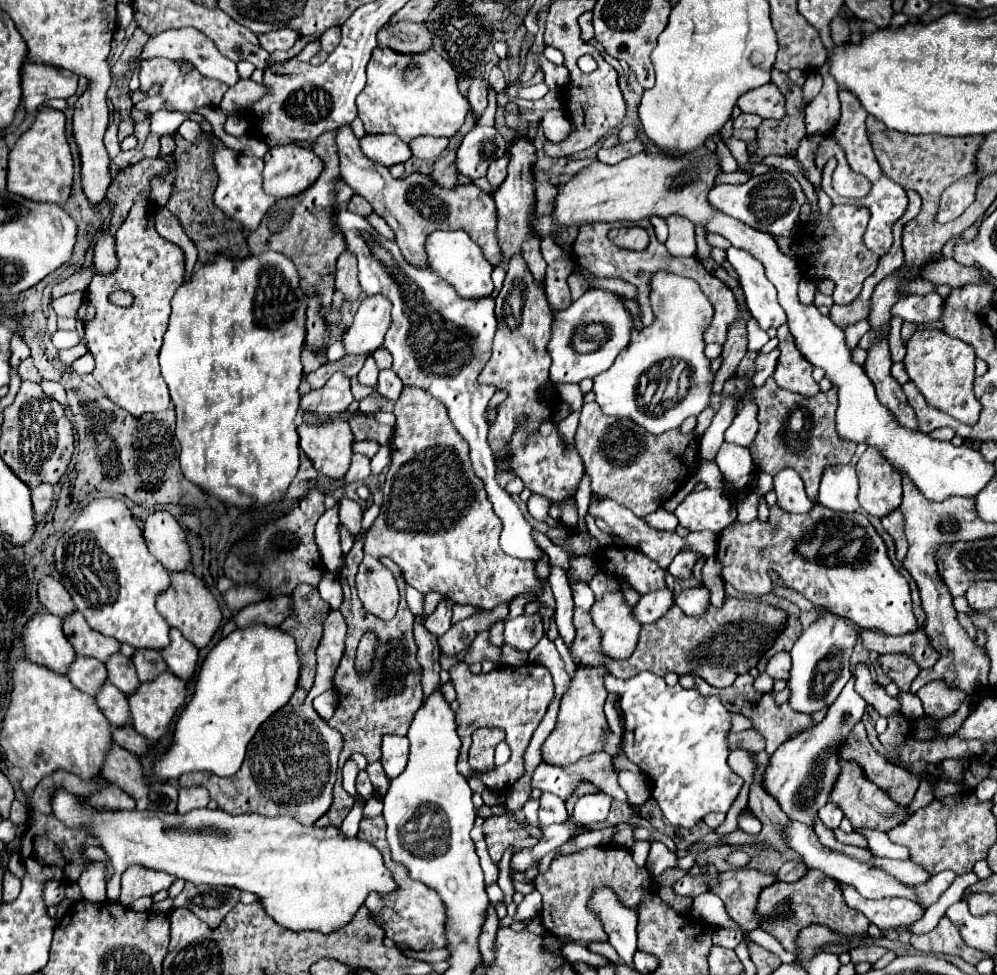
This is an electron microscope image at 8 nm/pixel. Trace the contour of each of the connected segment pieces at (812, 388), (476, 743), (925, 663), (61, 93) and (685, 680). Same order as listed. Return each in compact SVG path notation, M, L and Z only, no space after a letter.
M779 327L777 339L779 339L777 349L781 351L781 355L777 359L777 369L773 373L773 379L777 381L777 385L783 389L789 389L793 393L807 395L807 397L813 397L815 393L819 393L819 385L811 377L813 365L795 347L789 327Z
M477 729L473 731L473 745L469 755L483 755L483 759L493 759L495 747L505 739L501 729Z
M923 629L919 633L909 633L907 637L887 637L875 631L863 631L861 641L867 651L875 651L879 655L881 653L903 653L915 663L919 663L919 669L929 669L939 659L939 655L935 655L935 651L931 649Z
M25 61L21 67L21 89L27 111L35 113L45 99L67 99L73 95L77 91L77 75L67 69Z
M747 673L747 675L741 675L741 677L735 681L735 685L731 685L731 687L727 687L727 689L715 689L715 687L707 685L703 679L699 679L699 677L695 677L695 675L683 675L683 677L679 679L679 683L683 685L683 689L695 689L695 691L699 691L699 693L705 695L705 697L715 695L715 697L721 699L721 703L723 703L723 707L725 707L727 711L731 711L731 713L741 713L741 715L749 717L749 719L753 721L755 729L757 729L759 733L763 733L763 737L765 737L765 741L767 741L767 749L765 749L765 751L767 751L769 755L775 753L775 749L785 741L785 737L787 737L789 733L793 733L793 731L797 731L797 729L801 729L801 727L807 727L807 725L811 723L809 715L791 711L791 707L789 707L787 703L785 703L785 705L777 705L777 703L773 701L773 697L769 697L769 693L759 693L759 691L753 687L753 677L751 677L749 673Z

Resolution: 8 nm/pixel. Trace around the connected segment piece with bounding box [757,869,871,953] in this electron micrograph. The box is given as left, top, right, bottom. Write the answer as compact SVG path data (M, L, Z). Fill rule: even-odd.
M811 869L811 873L807 873L807 877L803 877L803 881L795 881L795 883L777 881L777 883L765 887L757 901L761 929L765 929L773 937L777 937L777 941L783 945L783 949L791 951L791 953L797 951L795 941L799 937L799 931L809 925L815 925L815 923L825 925L833 933L841 933L849 939L865 937L871 923L867 921L867 917L863 913L851 909L843 901L841 885L839 885L839 881L835 881L835 887L833 887L833 881L835 881L833 877Z

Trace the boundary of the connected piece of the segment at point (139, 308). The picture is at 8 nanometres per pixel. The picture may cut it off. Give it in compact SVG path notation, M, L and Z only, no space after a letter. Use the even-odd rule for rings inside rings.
M141 195L135 201L127 219L117 229L115 237L117 237L117 253L119 253L119 273L111 275L111 277L93 277L93 281L89 285L89 301L97 309L97 315L91 323L85 325L85 341L87 341L89 353L95 357L95 363L97 363L97 367L93 371L93 377L101 383L101 387L105 389L109 399L115 405L119 405L121 409L129 411L131 415L141 417L145 413L165 411L171 405L169 389L167 389L167 383L161 377L157 355L159 355L159 349L161 349L161 343L163 343L163 333L167 331L169 309L171 309L169 303L171 303L175 291L185 281L185 255L183 255L179 245L163 239L155 231L151 205L149 205L149 199L145 195ZM119 289L133 293L135 301L133 301L131 307L117 307L109 301L109 295L113 291L119 291Z

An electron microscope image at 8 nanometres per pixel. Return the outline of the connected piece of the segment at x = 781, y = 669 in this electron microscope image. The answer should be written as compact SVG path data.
M781 651L777 653L769 663L767 663L767 669L765 669L773 679L783 679L787 681L789 679L789 671L791 671L791 657L787 651Z

